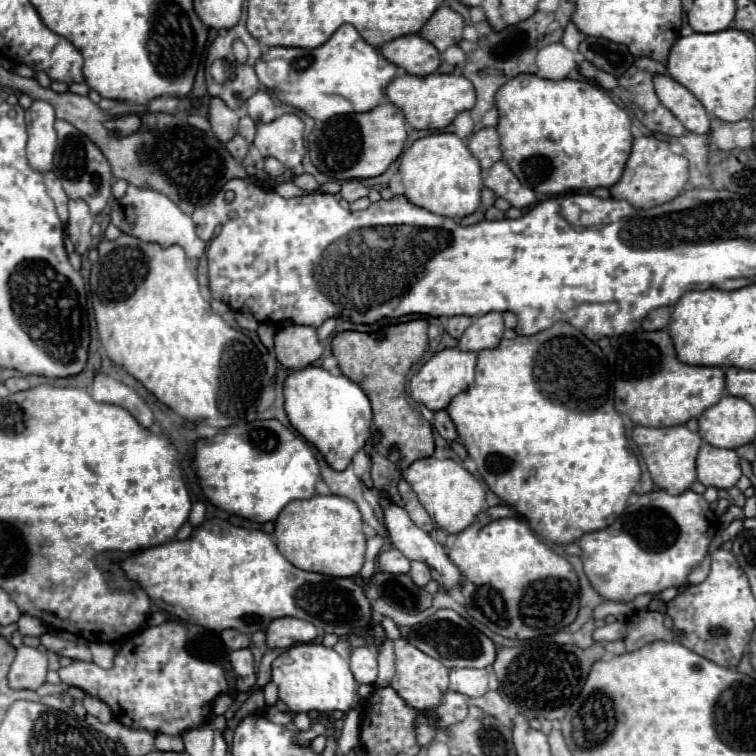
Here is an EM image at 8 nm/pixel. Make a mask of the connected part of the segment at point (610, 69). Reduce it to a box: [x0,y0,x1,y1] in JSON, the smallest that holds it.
[580,36,634,76]

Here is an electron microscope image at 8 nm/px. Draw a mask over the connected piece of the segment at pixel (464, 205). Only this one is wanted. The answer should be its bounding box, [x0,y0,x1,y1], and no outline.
[400,132,480,218]

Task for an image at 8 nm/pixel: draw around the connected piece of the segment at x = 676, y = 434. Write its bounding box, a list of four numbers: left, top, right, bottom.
[632,426,702,496]

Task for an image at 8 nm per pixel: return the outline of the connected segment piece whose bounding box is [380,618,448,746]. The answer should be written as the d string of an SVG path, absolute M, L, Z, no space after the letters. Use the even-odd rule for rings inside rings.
M382 618L382 630L384 634L394 640L396 644L396 674L390 682L390 686L396 690L396 694L414 710L418 710L418 716L414 720L414 730L416 730L416 740L418 740L418 746L426 746L434 740L436 736L436 728L430 726L430 716L426 716L426 712L432 712L436 710L436 706L440 704L444 692L448 690L448 668L444 664L440 664L440 660L436 658L430 658L426 656L424 652L420 652L416 646L408 644L400 632L398 632L398 626L390 620L390 618Z

